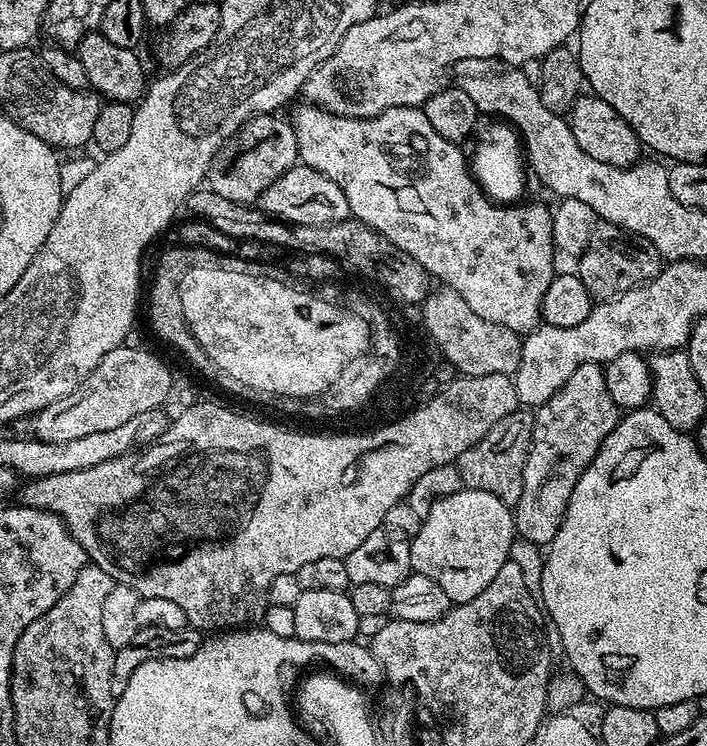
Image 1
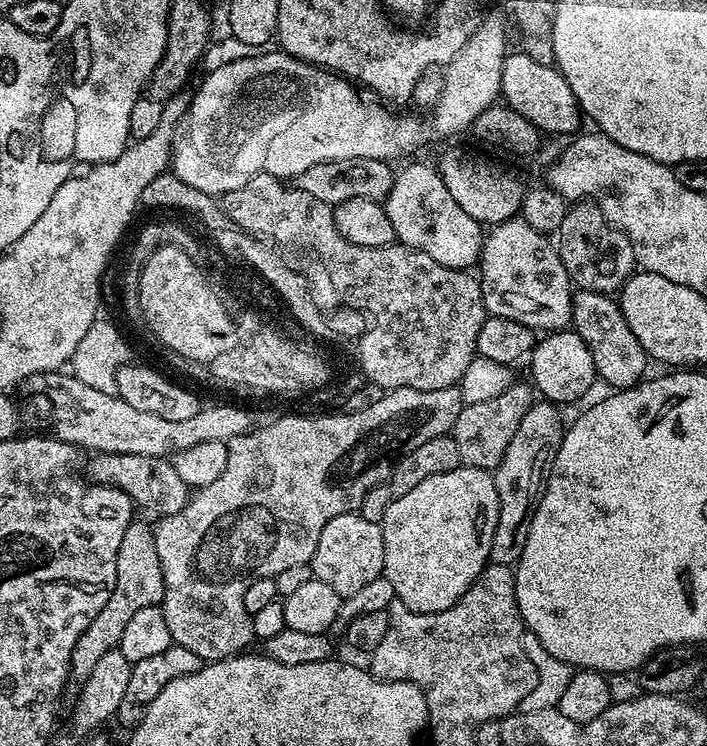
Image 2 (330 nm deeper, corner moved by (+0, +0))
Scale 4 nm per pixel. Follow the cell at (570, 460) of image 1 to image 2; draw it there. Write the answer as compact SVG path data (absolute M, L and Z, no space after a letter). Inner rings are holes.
M551 402L533 403L532 408L526 410L526 418L522 418L518 430L514 430L514 438L510 438L502 462L494 469L500 517L492 539L490 560L493 564L515 565L522 554L522 546L526 546L528 523L540 503L540 495L548 483L548 473L552 471L552 460L566 431L566 420L560 417L560 412L561 409Z

